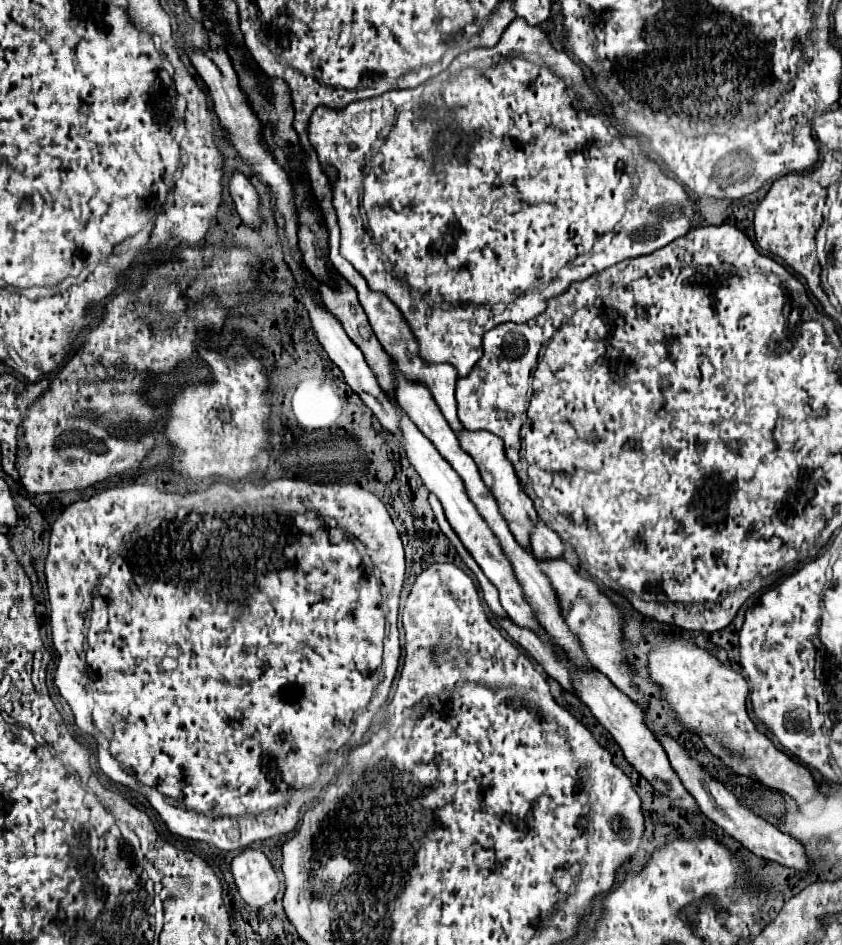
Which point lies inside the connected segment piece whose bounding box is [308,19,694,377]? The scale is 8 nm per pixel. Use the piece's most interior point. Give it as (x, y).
(503, 165)

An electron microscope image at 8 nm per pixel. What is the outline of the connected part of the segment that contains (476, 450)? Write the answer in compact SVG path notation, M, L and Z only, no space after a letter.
M468 429L458 431L456 437L460 441L460 447L476 461L480 477L484 479L484 485L494 495L494 499L496 499L496 503L500 507L500 513L506 519L512 535L524 547L524 543L528 543L528 527L532 527L532 519L538 519L538 515L534 511L532 499L520 489L514 467L508 463L506 455L504 455L504 445L500 443L500 437L496 437L496 435L488 433L488 431L468 431Z

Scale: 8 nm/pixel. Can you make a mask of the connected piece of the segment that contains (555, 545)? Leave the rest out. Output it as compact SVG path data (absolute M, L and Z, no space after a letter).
M538 521L530 531L530 545L532 551L536 551L536 555L548 555L548 559L560 559L564 549L556 531L542 521Z

